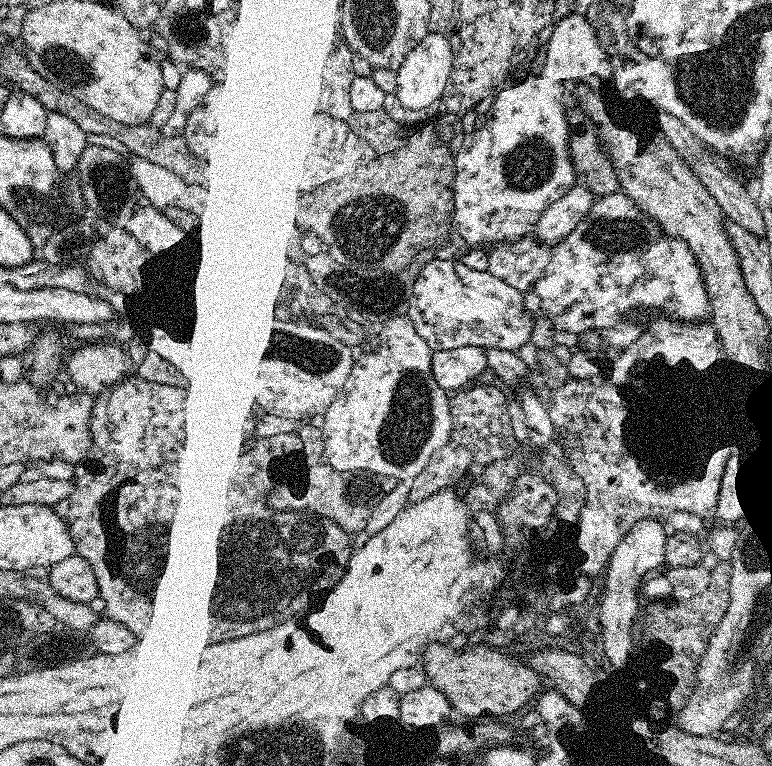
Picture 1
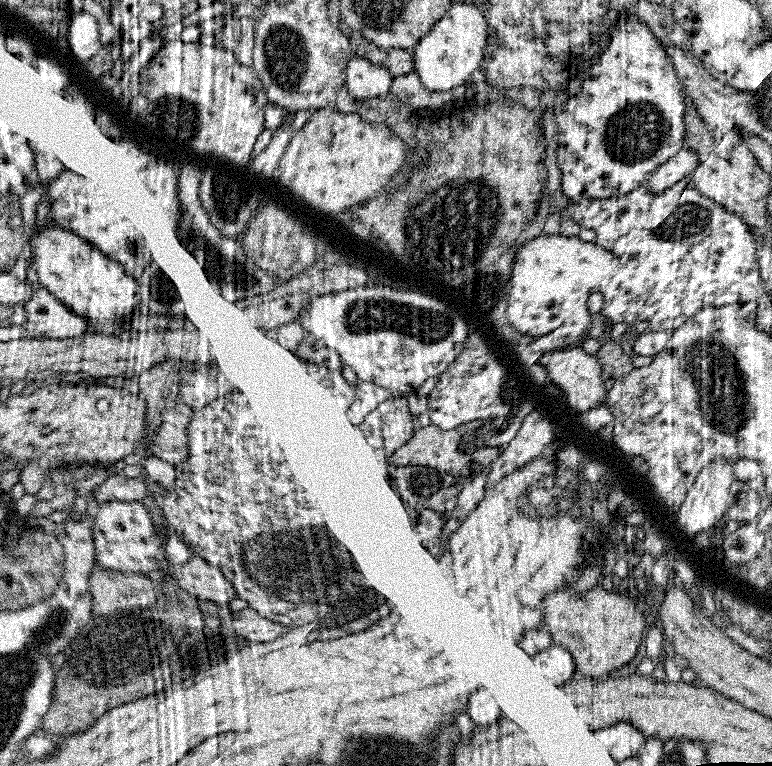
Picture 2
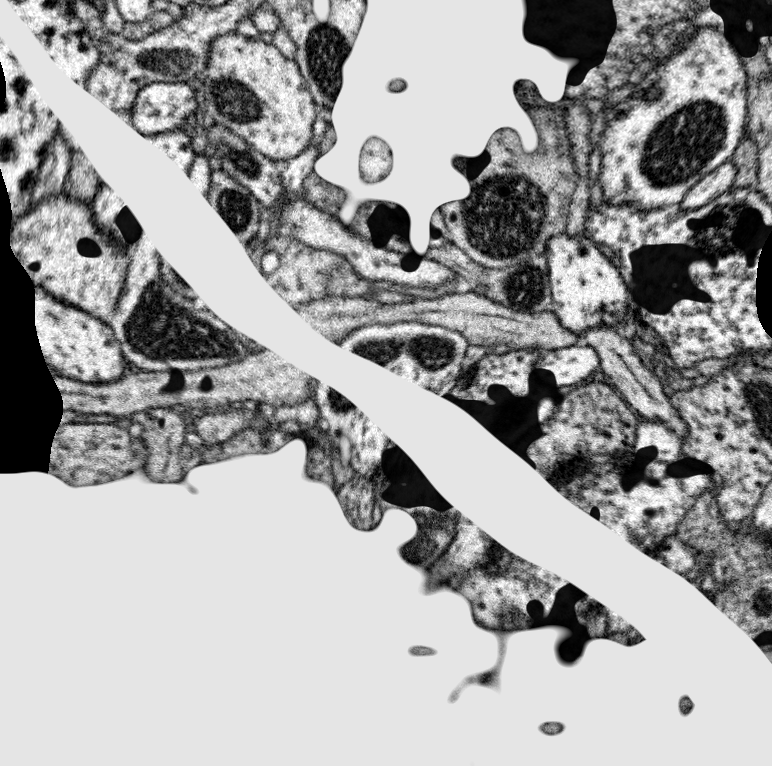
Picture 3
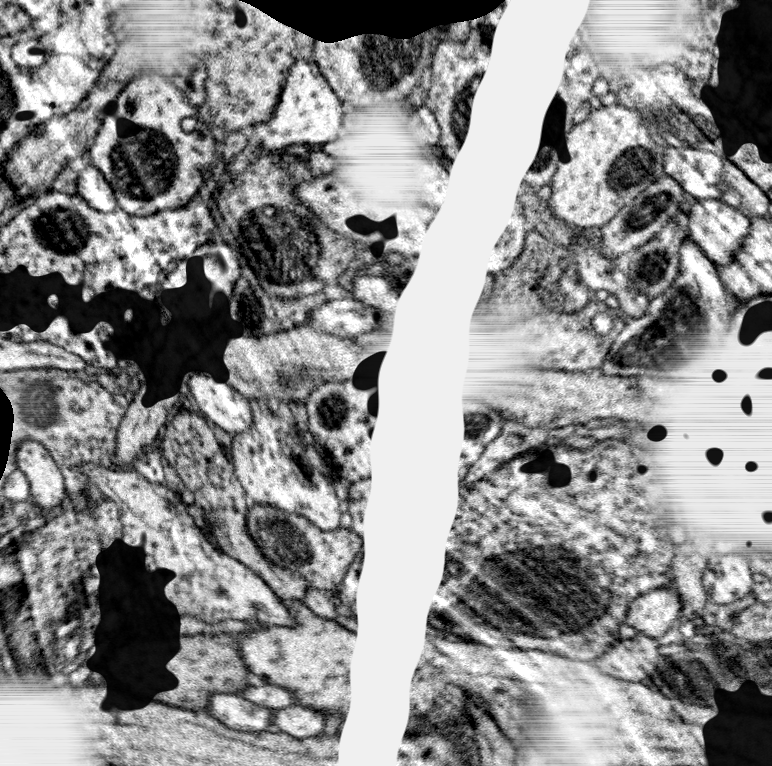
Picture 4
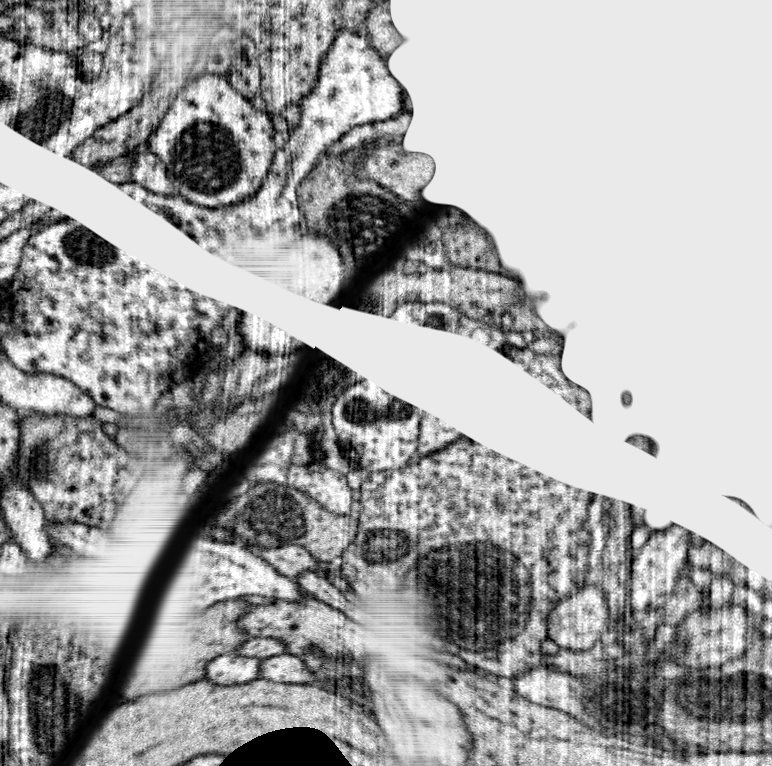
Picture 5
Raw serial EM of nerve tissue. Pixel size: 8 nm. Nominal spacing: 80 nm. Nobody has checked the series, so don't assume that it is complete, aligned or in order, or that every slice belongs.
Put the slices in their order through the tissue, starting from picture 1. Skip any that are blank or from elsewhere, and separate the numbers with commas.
1, 2, 3, 4, 5

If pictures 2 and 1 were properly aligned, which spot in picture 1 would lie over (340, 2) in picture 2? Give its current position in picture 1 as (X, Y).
(343, 17)

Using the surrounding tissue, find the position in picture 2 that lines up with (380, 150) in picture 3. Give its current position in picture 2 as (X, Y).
(333, 160)

